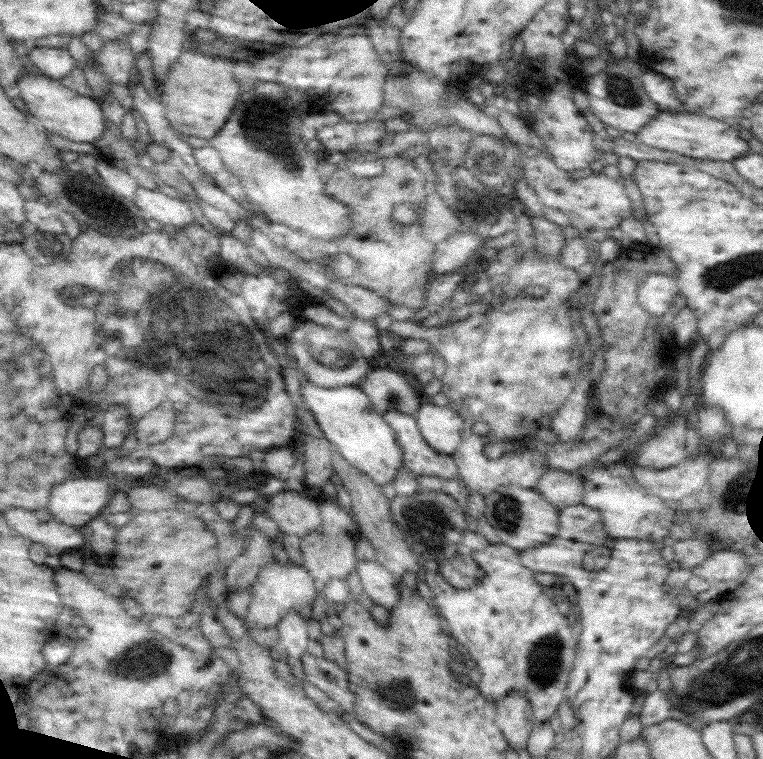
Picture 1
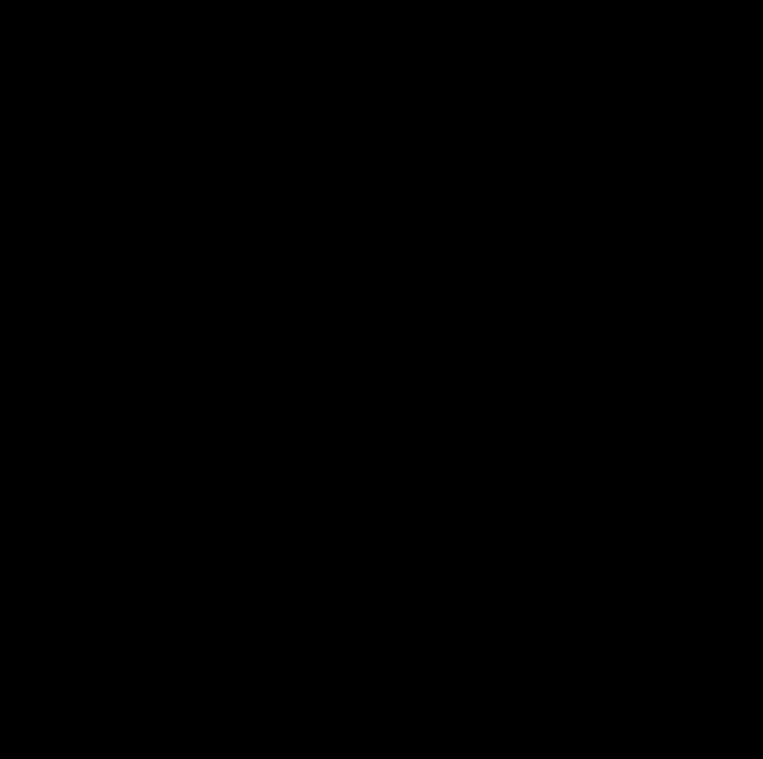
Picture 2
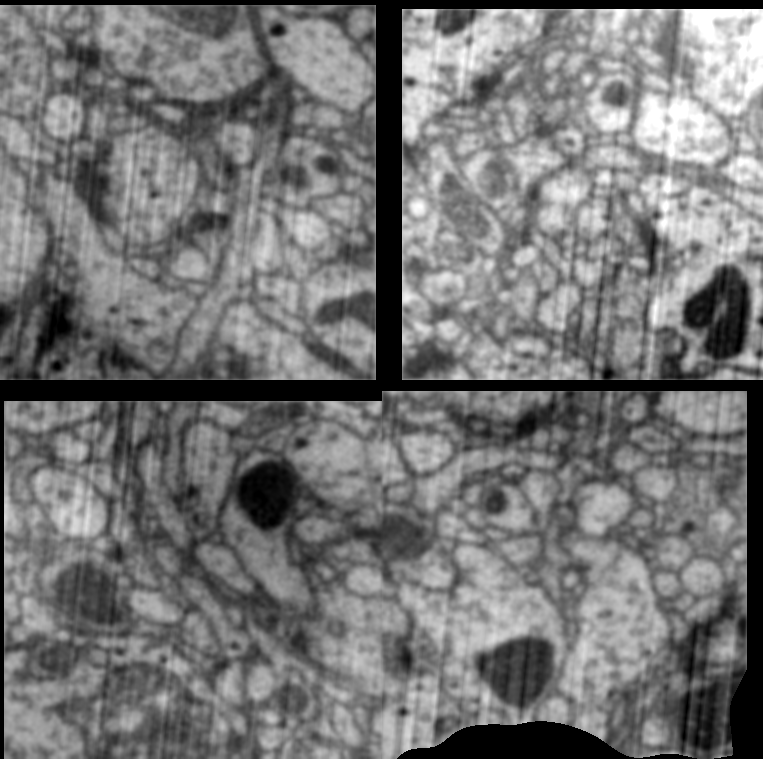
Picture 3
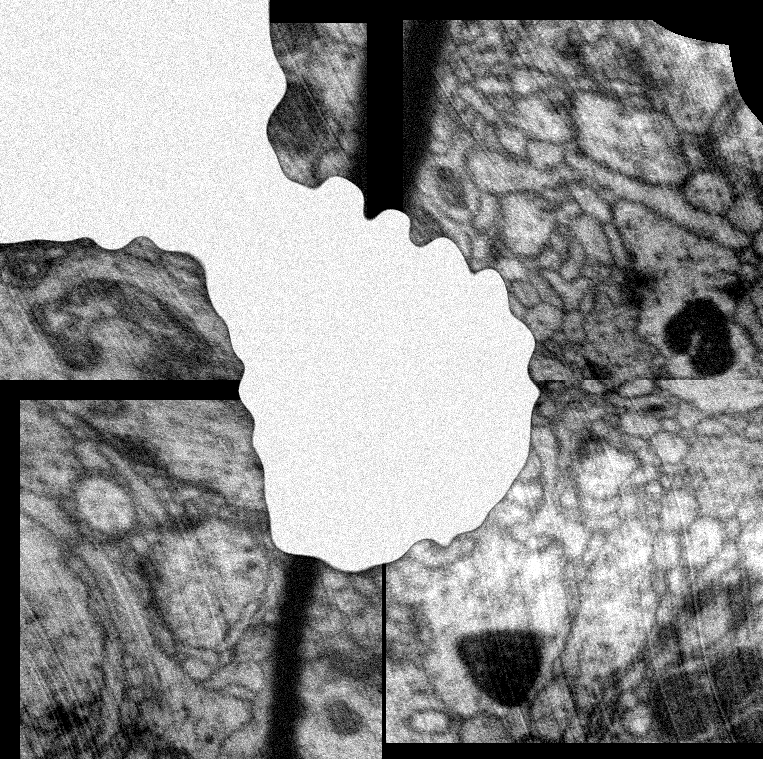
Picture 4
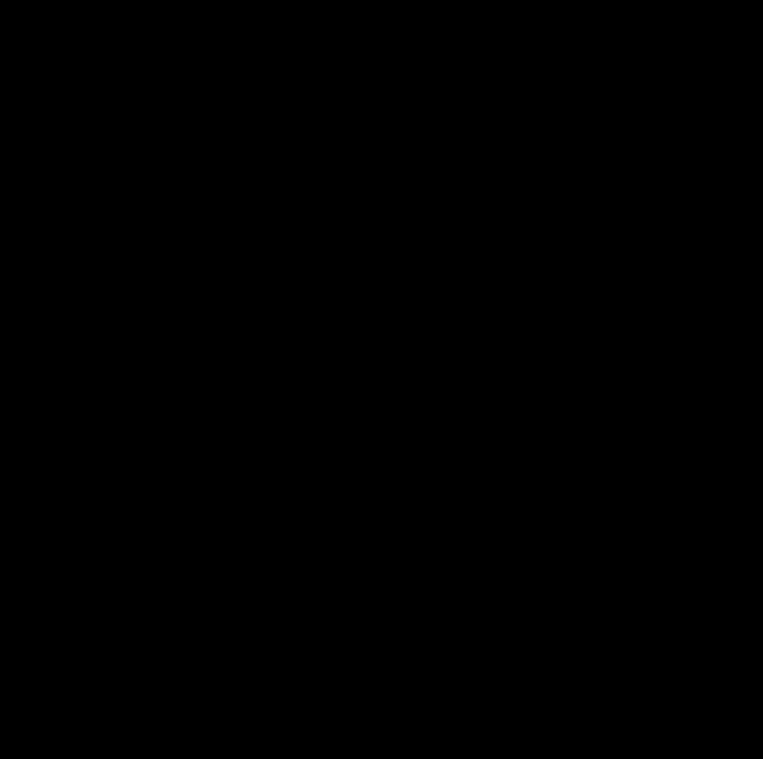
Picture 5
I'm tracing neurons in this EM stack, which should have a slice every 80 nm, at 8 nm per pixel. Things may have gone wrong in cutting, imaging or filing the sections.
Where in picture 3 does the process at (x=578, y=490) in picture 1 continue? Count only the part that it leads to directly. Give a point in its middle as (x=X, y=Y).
(x=542, y=489)

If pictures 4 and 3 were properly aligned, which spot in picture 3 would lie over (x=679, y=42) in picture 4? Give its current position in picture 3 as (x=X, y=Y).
(x=713, y=32)

